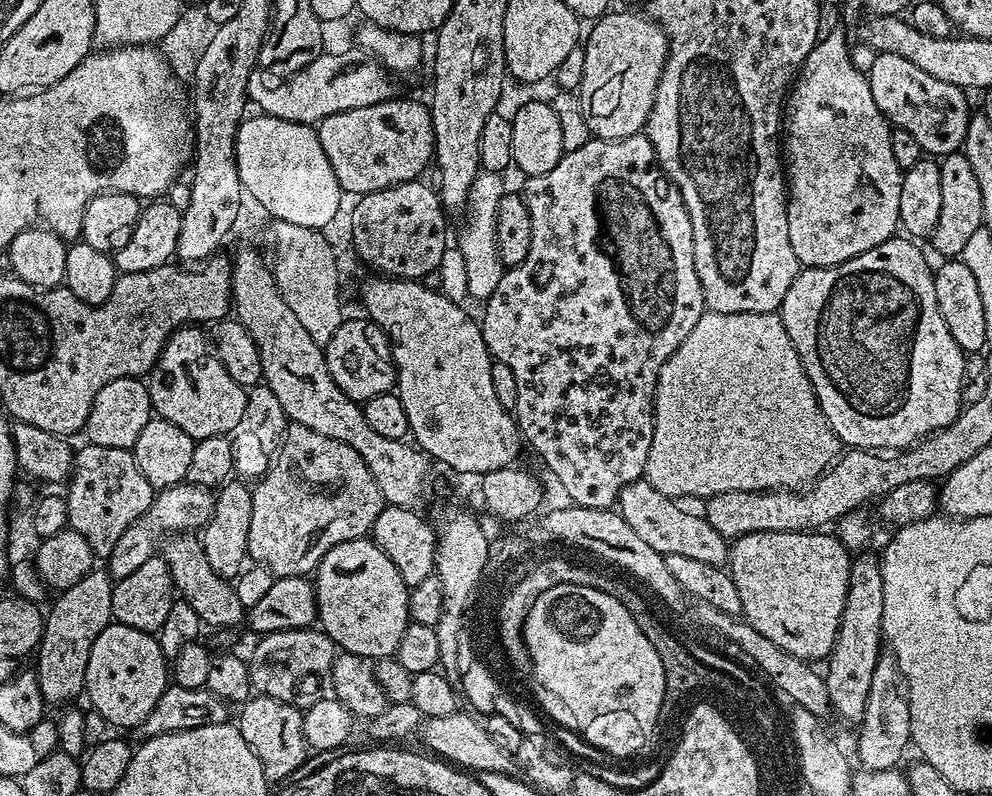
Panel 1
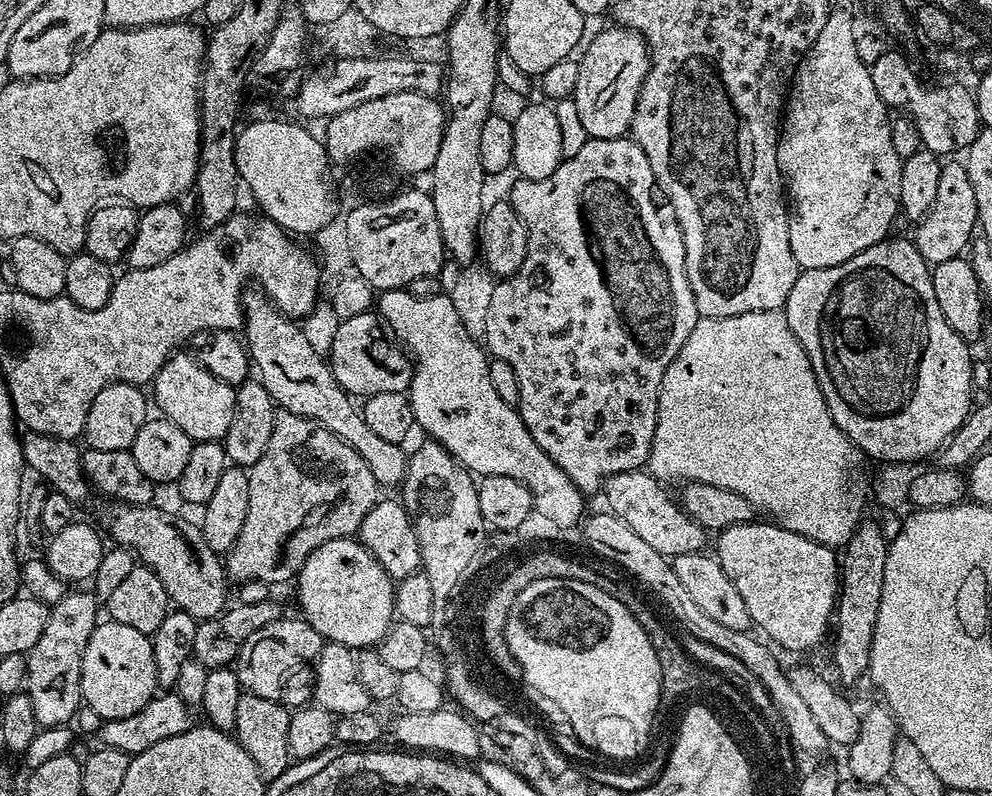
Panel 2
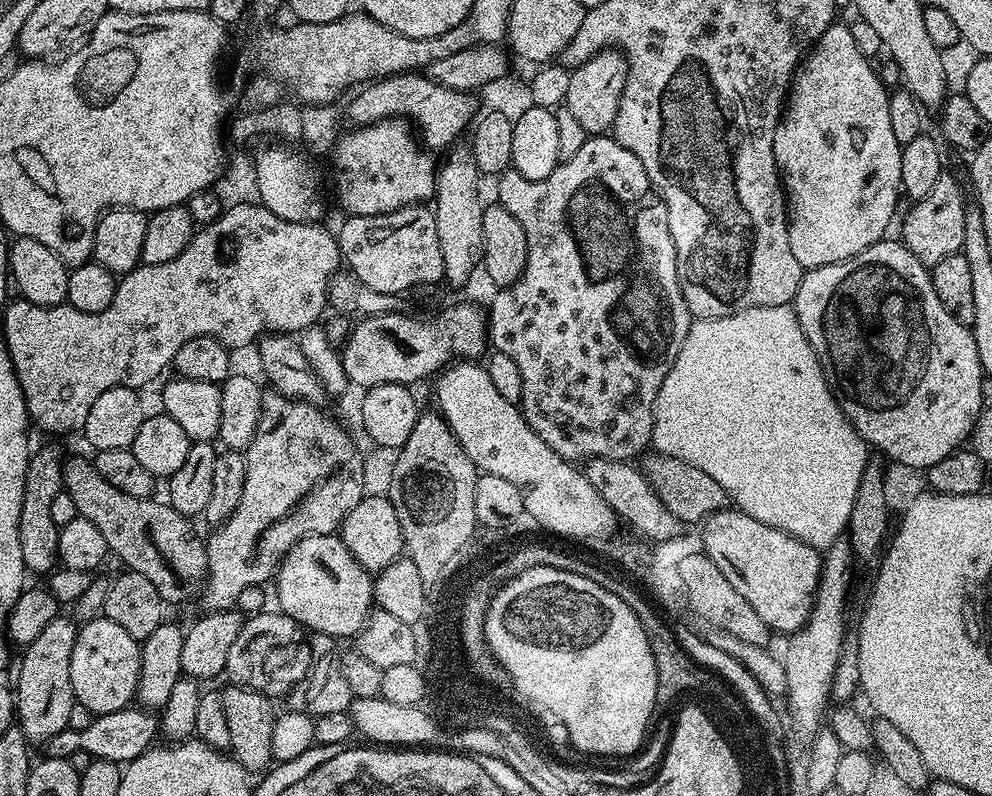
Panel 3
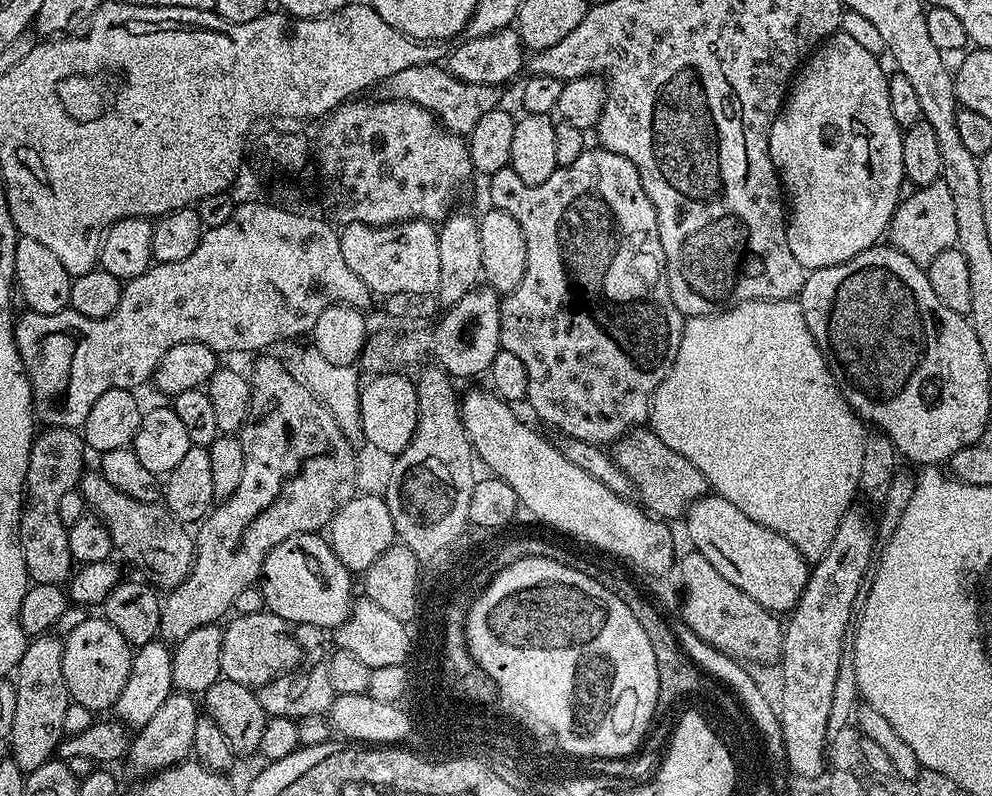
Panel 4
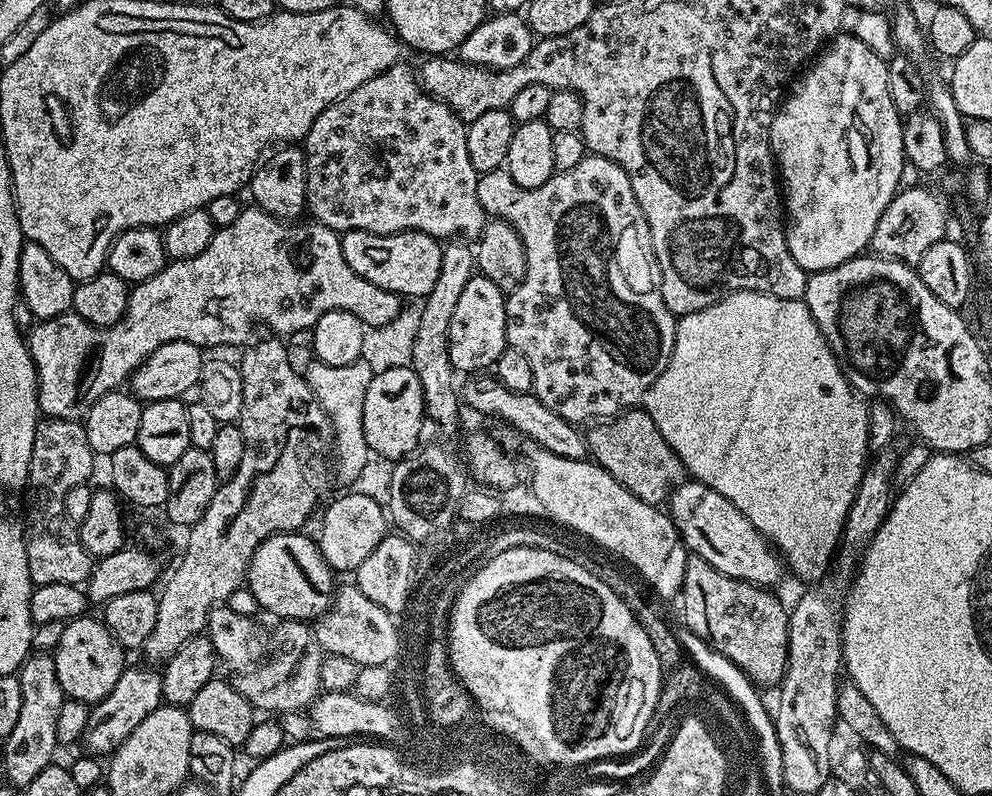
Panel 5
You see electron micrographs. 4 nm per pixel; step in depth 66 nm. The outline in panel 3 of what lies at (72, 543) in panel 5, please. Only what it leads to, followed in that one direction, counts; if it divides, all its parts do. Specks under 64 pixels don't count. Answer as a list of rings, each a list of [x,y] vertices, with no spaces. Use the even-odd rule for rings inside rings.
[[[40,448],[31,453],[26,482],[24,483],[24,497],[22,498],[22,518],[20,519],[20,541],[22,542],[22,558],[24,567],[29,573],[44,572],[48,574],[57,567],[58,538],[60,529],[56,527],[54,518],[50,518],[50,502],[54,502],[54,494],[64,488],[64,469],[62,455],[56,448]]]

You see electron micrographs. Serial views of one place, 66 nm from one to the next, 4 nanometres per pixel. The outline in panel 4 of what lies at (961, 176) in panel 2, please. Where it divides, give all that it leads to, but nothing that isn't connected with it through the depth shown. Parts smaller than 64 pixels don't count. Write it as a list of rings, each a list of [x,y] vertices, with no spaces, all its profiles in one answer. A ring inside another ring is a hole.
[[[943,178],[929,184],[926,188],[916,188],[912,193],[905,195],[900,203],[896,205],[896,212],[892,215],[892,220],[888,223],[886,240],[891,247],[897,248],[906,258],[910,258],[921,266],[926,266],[938,258],[946,249],[955,245],[958,238],[958,225],[954,215],[954,197],[950,195],[950,186],[946,186]]]

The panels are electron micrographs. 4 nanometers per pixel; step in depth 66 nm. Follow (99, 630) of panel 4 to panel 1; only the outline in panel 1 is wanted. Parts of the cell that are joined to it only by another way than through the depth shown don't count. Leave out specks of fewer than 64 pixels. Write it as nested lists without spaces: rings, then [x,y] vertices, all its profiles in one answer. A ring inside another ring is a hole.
[[[115,622],[107,624],[94,638],[94,646],[90,646],[90,662],[86,662],[86,678],[84,679],[84,692],[91,707],[113,729],[115,728],[132,728],[139,729],[140,723],[158,706],[158,698],[168,689],[170,683],[170,664],[162,654],[160,641],[153,633],[134,630],[125,624]]]

